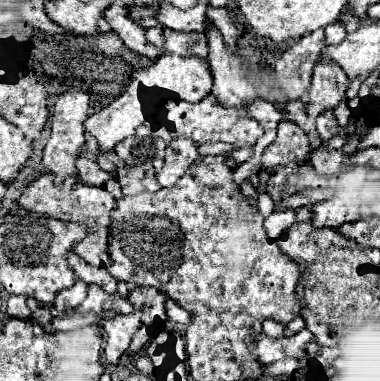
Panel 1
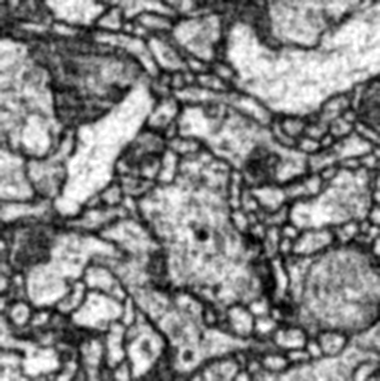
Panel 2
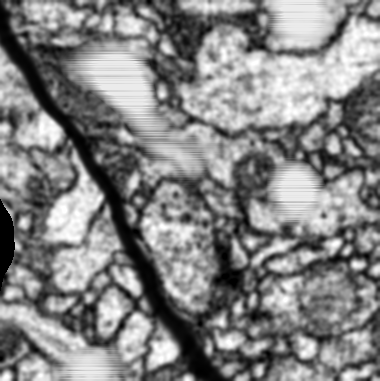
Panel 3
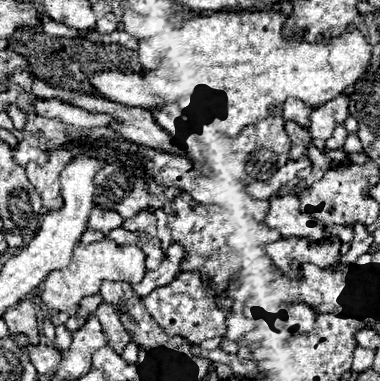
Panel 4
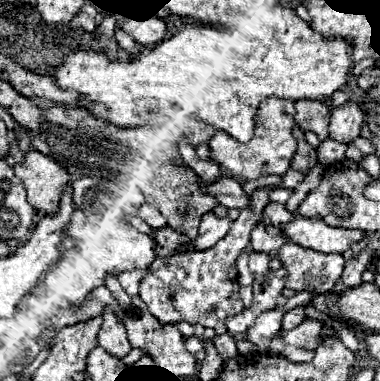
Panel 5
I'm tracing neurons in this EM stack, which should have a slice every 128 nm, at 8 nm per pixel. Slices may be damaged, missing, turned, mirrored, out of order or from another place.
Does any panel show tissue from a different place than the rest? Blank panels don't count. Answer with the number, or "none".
none

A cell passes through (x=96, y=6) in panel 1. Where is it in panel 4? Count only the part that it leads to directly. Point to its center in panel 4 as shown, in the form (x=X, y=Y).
(x=65, y=5)

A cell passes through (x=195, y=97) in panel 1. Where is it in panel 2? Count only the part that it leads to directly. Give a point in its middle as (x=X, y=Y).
(x=92, y=167)

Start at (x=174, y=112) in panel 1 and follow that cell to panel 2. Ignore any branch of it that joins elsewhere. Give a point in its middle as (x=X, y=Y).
(x=255, y=150)

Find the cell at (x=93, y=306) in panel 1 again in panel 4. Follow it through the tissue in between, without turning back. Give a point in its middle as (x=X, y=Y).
(x=76, y=363)

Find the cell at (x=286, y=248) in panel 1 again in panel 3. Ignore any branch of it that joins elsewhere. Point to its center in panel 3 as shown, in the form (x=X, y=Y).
(x=323, y=299)

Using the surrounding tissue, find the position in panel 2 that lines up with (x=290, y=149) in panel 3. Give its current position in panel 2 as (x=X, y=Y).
(x=300, y=142)

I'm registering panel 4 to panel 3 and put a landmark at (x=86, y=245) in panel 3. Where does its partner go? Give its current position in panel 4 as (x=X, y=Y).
(x=71, y=265)

